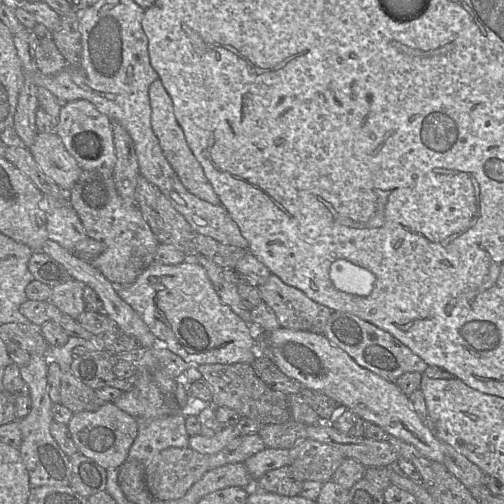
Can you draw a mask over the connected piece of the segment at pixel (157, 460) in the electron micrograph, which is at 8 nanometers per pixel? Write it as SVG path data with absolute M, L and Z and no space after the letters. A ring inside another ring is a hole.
M169 447L157 453L152 461L145 467L145 481L151 492L154 500L175 500L183 497L191 486L202 478L202 476L209 470L208 457L212 454L202 454L193 450L190 447L178 448Z

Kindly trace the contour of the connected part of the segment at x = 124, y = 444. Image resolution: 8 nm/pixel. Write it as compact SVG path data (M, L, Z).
M105 402L95 411L74 413L67 426L78 451L105 469L119 468L127 460L138 434L137 418L118 408L114 402Z

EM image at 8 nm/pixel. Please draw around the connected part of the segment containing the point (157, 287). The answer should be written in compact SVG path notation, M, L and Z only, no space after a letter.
M187 259L176 265L154 261L133 283L117 285L117 293L138 313L161 344L188 363L251 364L257 356L254 327L220 299L205 268L194 259Z

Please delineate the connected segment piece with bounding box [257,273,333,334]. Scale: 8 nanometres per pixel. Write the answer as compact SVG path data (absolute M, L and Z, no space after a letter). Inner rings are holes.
M272 273L257 287L262 300L275 312L281 327L323 334L333 312L330 308L315 302Z

